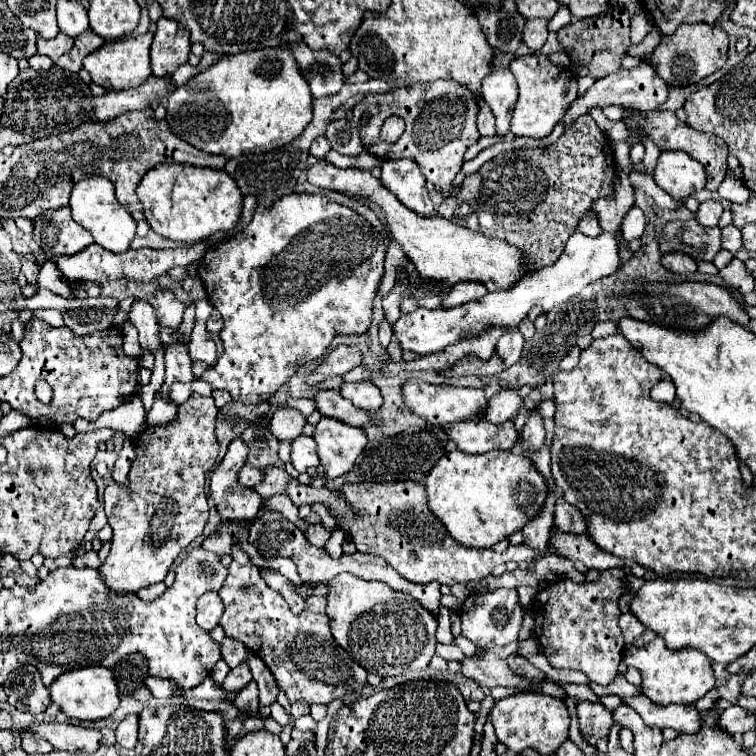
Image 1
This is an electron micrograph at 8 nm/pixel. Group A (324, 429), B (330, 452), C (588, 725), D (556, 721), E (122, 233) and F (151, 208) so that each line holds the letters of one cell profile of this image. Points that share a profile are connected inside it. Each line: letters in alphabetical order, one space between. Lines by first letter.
A B
C
D
E
F

